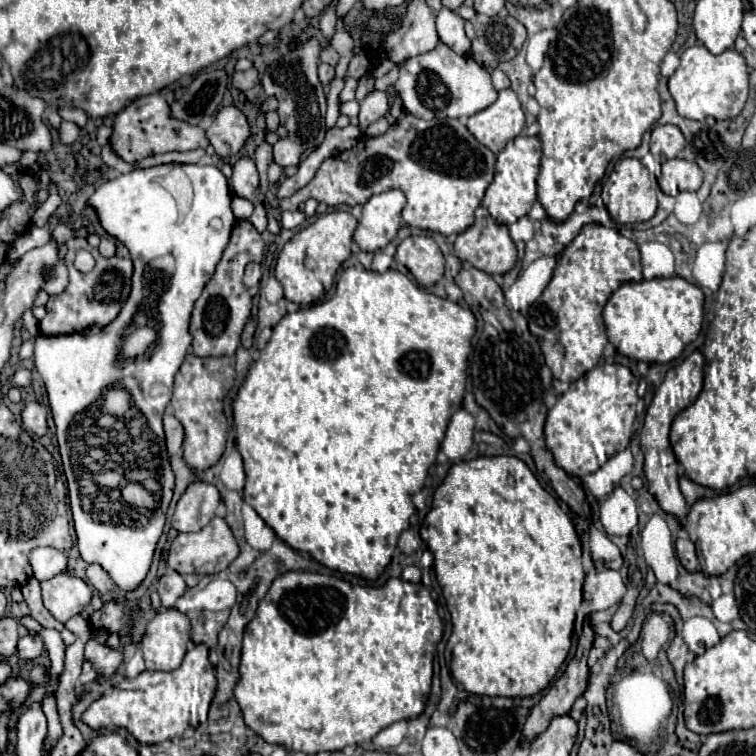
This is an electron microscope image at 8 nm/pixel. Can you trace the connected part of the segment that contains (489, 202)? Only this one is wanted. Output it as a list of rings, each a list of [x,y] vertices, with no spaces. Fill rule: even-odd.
[[[518,135],[498,153],[496,157],[496,173],[494,181],[488,185],[482,205],[488,209],[492,219],[504,225],[514,223],[516,219],[524,217],[536,201],[536,177],[542,157],[542,143],[538,137]]]

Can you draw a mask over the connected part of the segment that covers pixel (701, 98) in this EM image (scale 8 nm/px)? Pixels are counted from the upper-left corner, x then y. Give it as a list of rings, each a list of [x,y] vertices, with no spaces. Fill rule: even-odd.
[[[694,45],[682,51],[680,67],[668,79],[668,89],[676,101],[678,113],[686,119],[734,119],[748,99],[748,67],[744,57],[734,49],[712,55],[704,45]]]

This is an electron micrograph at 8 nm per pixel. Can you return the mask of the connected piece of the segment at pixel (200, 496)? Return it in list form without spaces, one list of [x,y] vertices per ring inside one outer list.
[[[194,483],[180,497],[172,517],[172,527],[178,529],[180,533],[200,531],[204,525],[212,521],[218,505],[220,505],[220,493],[214,485]]]

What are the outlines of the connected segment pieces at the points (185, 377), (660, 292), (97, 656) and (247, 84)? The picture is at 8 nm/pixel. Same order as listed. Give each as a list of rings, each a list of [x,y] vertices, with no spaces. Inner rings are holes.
[[[186,355],[172,395],[174,417],[184,427],[184,461],[192,471],[206,471],[216,465],[224,453],[228,423],[222,413],[222,399],[234,385],[234,359],[230,357],[194,357]]]
[[[656,277],[650,281],[624,283],[604,307],[604,325],[610,343],[618,353],[646,363],[668,363],[682,355],[684,347],[696,339],[704,319],[704,293],[698,285],[682,277]]]
[[[90,639],[86,643],[86,659],[92,661],[92,665],[98,669],[98,673],[104,675],[112,675],[114,669],[120,665],[122,661],[122,651],[120,649],[112,649],[108,645],[96,643],[94,639]]]
[[[254,67],[248,69],[248,71],[244,71],[244,73],[234,73],[234,75],[232,75],[232,85],[238,87],[240,91],[248,91],[248,89],[252,89],[256,83],[258,83],[258,71],[256,71]]]

